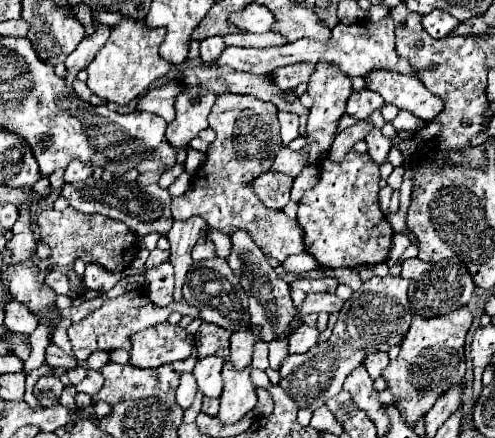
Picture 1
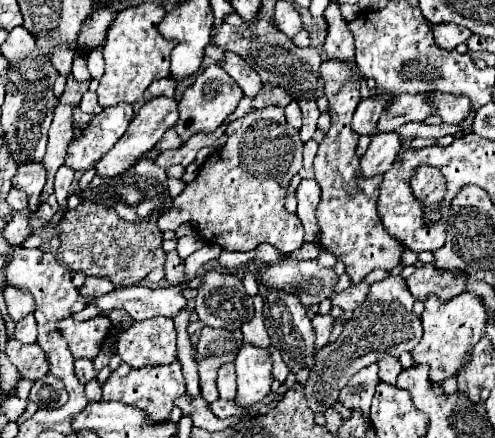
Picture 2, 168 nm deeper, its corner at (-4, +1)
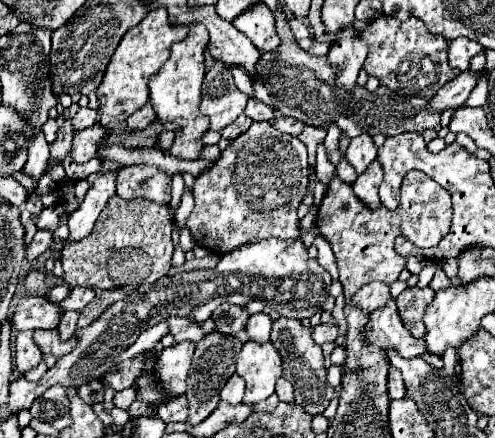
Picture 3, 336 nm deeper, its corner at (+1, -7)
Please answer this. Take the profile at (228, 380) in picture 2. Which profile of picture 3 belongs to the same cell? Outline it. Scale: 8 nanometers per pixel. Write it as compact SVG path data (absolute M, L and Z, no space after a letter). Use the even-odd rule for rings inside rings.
M233 374L231 380L227 380L227 384L221 390L221 400L229 404L241 404L243 394L245 394L245 380L239 374Z

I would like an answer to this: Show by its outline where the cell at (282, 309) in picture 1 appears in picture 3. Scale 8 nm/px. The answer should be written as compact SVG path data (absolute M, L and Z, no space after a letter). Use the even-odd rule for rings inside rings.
M279 318L273 322L271 342L279 348L279 352L283 352L283 376L293 384L295 400L303 406L307 414L323 414L323 410L335 398L335 388L331 388L327 382L327 368L323 364L321 346L313 342L311 328L303 326L299 320Z

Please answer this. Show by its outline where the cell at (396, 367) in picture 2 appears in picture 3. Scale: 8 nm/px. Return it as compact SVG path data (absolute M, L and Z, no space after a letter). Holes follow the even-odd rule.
M391 368L391 380L387 382L389 384L389 396L391 400L399 400L399 398L405 398L405 384L403 384L403 378L399 376L399 370Z

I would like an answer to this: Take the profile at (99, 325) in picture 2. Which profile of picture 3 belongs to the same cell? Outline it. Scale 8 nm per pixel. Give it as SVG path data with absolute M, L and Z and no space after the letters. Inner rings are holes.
M35 330L33 340L35 340L35 344L39 346L39 350L43 354L53 354L55 358L61 358L65 352L71 352L71 348L75 344L75 338L71 338L67 342L61 342L57 330L55 332L51 332L51 330Z

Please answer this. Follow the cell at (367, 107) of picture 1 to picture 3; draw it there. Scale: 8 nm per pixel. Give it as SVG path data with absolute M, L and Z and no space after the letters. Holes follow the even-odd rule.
M361 134L353 138L345 152L345 160L355 168L357 176L363 174L375 158L377 158L377 146L373 144L369 134Z

